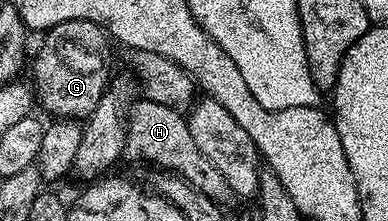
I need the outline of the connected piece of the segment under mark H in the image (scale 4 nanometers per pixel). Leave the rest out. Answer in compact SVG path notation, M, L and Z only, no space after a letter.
M147 100L133 102L132 109L128 112L124 153L129 159L132 157L140 162L153 162L153 167L184 178L198 192L204 193L216 203L233 201L234 195L230 184L226 184L226 176L222 176L222 172L218 172L218 168L210 164L206 152L198 149L194 136L190 136L187 117L175 106Z

